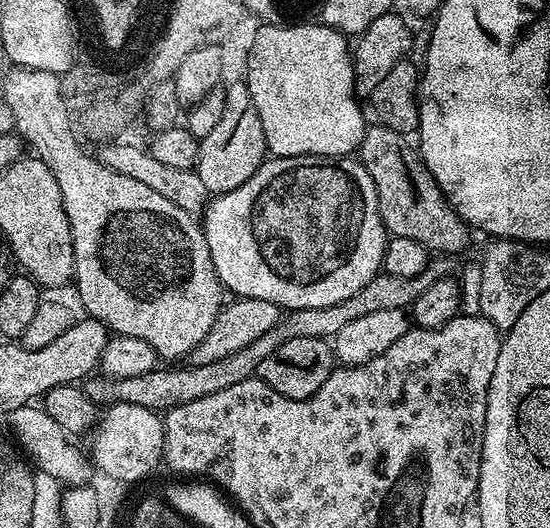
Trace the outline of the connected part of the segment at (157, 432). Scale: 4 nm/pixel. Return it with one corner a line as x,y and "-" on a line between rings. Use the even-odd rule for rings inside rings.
117,403
108,405
102,410
101,416
95,422
95,428
90,434
91,449
89,456
98,472
113,479
128,483
147,477
163,461
163,417
154,409
137,407
133,403

